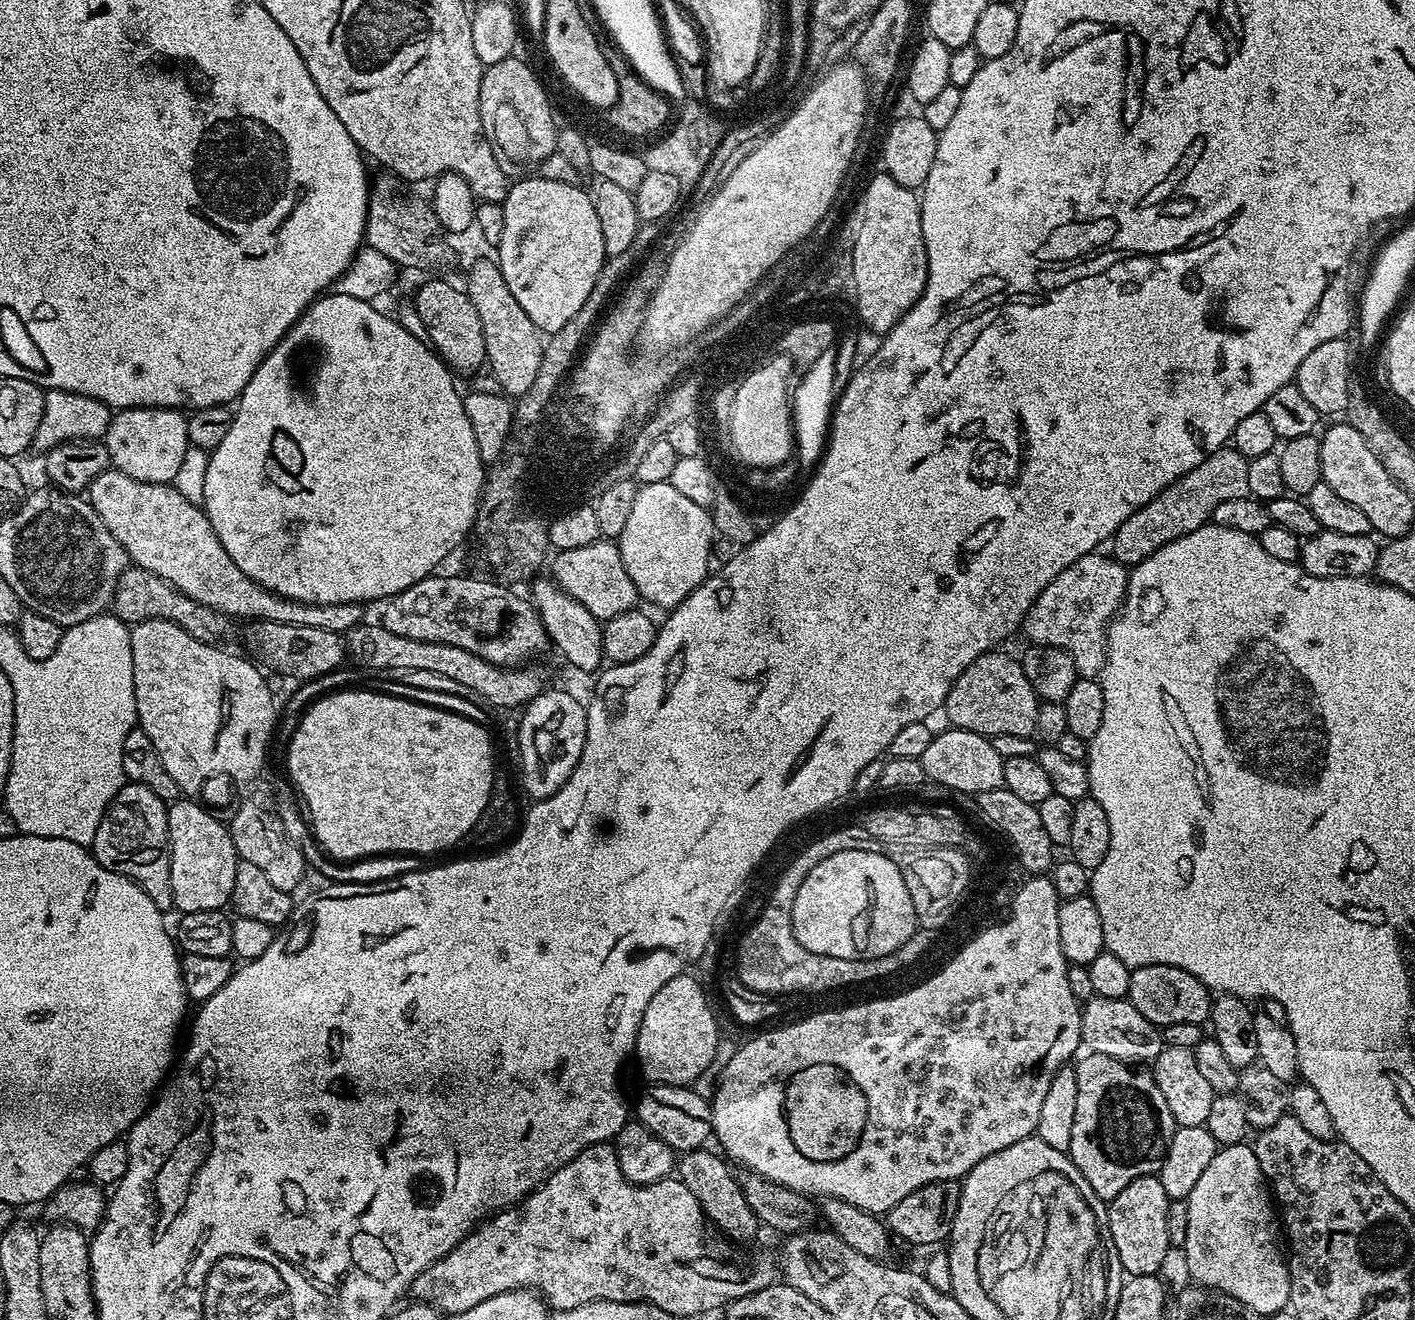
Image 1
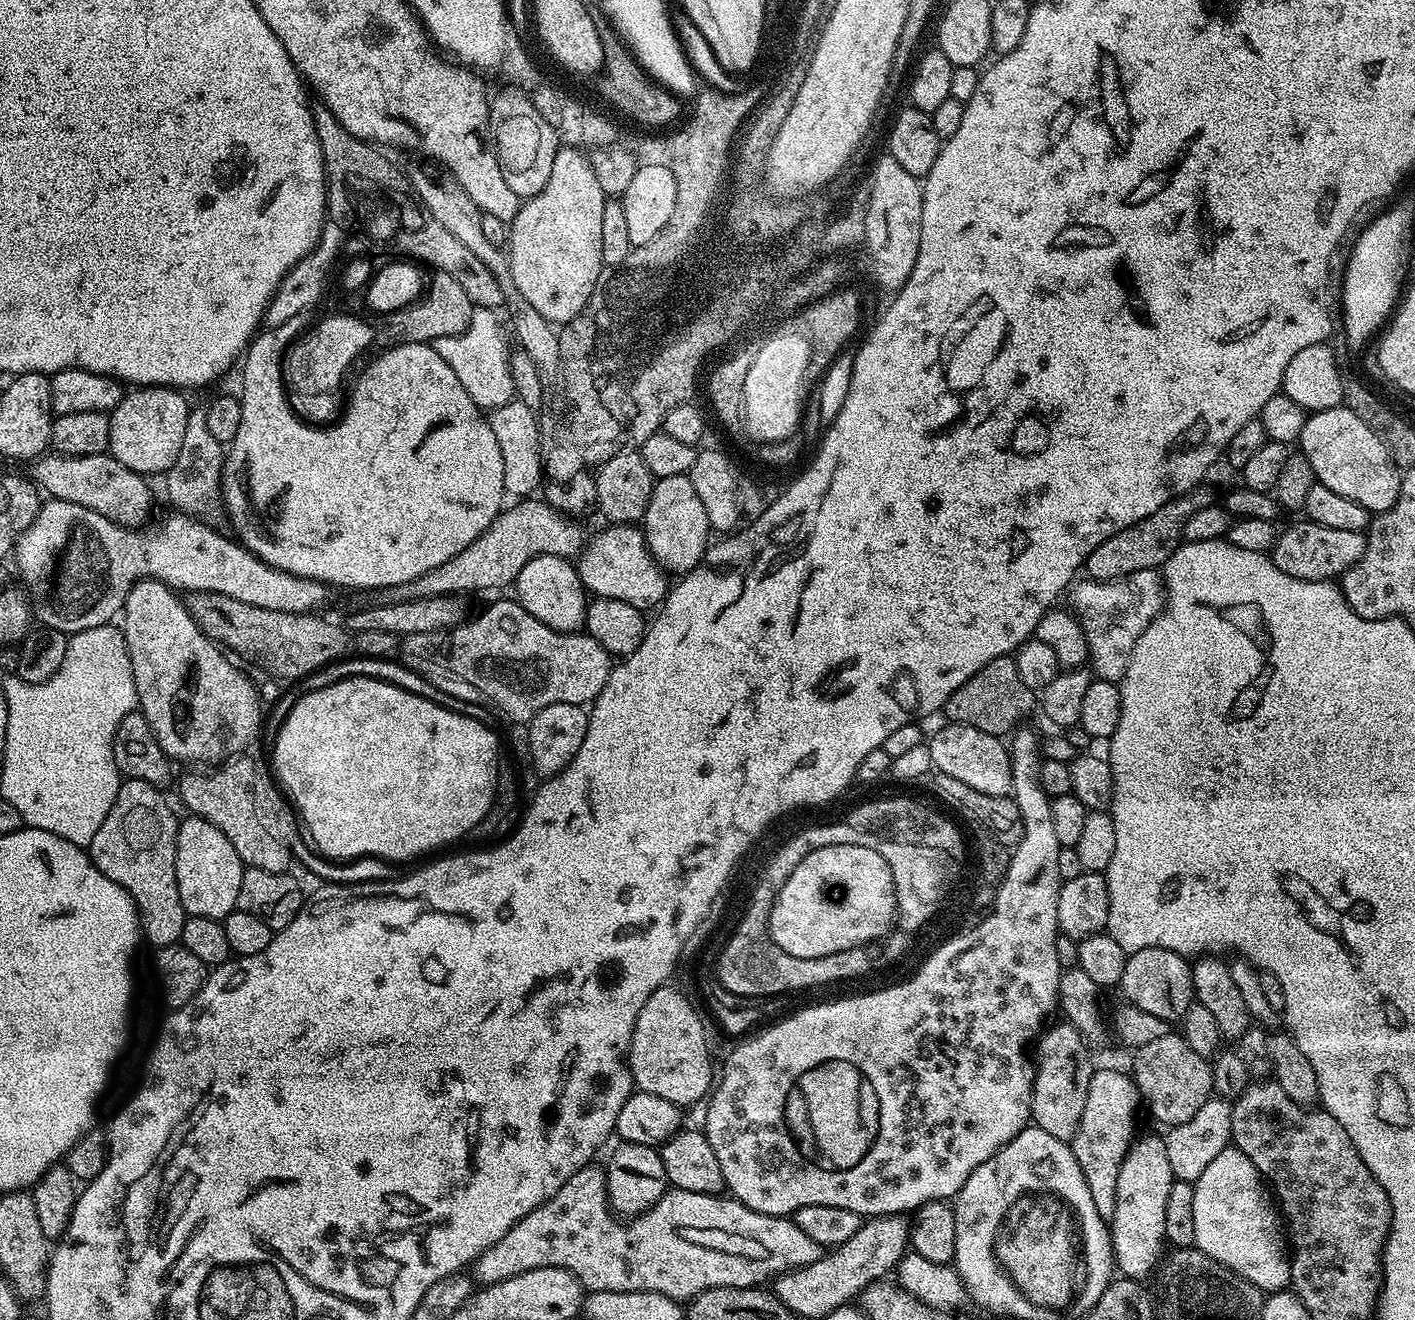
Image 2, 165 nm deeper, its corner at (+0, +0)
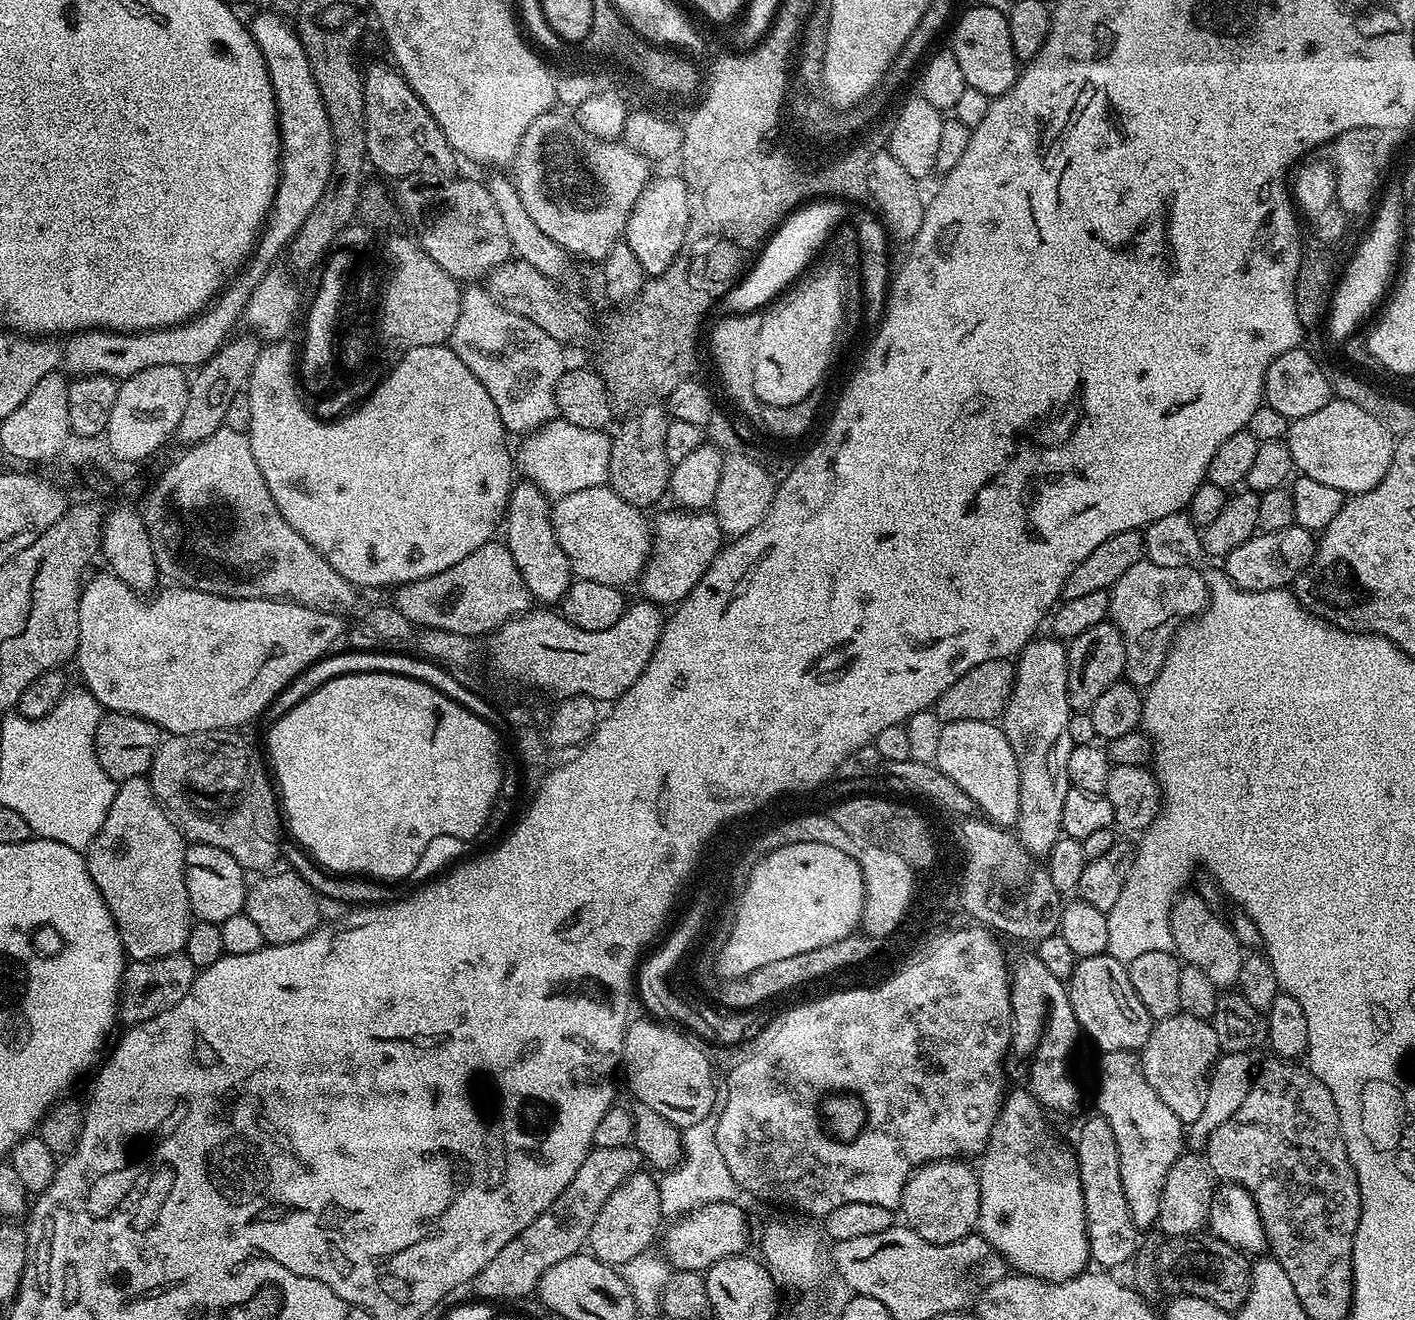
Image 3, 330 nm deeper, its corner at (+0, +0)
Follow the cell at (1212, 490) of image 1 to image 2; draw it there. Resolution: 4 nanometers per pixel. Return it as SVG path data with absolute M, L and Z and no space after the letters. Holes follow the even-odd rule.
M1193 490L1187 496L1179 496L1162 506L1162 510L1150 514L1150 518L1142 518L1134 522L1134 526L1114 534L1114 538L1106 538L1106 542L1102 542L1102 546L1095 548L1084 560L1083 571L1087 579L1121 580L1138 570L1163 569L1164 563L1176 553L1182 543L1182 533L1190 514L1194 514L1206 504L1213 503L1213 500L1214 496L1208 492Z

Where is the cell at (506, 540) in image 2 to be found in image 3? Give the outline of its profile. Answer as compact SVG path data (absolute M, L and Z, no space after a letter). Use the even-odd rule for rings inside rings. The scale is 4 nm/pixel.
M610 486L578 490L559 497L552 504L552 525L570 562L573 577L619 589L623 589L624 584L635 585L652 553L652 529L649 517L644 516L647 515L641 509L618 498Z

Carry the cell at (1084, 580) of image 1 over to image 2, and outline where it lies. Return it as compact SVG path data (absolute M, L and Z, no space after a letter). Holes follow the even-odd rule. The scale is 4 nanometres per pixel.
M1157 569L1138 570L1121 580L1090 580L1073 583L1071 611L1075 612L1088 639L1090 668L1095 679L1119 684L1126 674L1130 654L1142 634L1166 608L1166 587Z

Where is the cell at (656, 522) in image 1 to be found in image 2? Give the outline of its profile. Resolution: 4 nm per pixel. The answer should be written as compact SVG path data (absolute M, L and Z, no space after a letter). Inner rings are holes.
M687 476L662 478L653 483L642 531L648 540L648 549L669 573L683 574L700 564L710 547L710 529L706 509L702 507L702 501Z

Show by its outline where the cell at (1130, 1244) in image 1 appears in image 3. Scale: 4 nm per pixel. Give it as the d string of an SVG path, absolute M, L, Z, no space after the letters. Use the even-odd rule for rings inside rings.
M1105 1052L1099 1057L1100 1081L1096 1084L1096 1104L1099 1115L1110 1122L1114 1130L1114 1142L1118 1142L1118 1158L1122 1170L1122 1194L1126 1194L1126 1206L1130 1206L1130 1218L1138 1230L1153 1227L1158 1218L1158 1206L1162 1203L1162 1186L1166 1186L1166 1174L1170 1166L1186 1148L1186 1128L1178 1114L1154 1094L1154 1086L1146 1082L1146 1074L1140 1069L1140 1057L1136 1052Z

